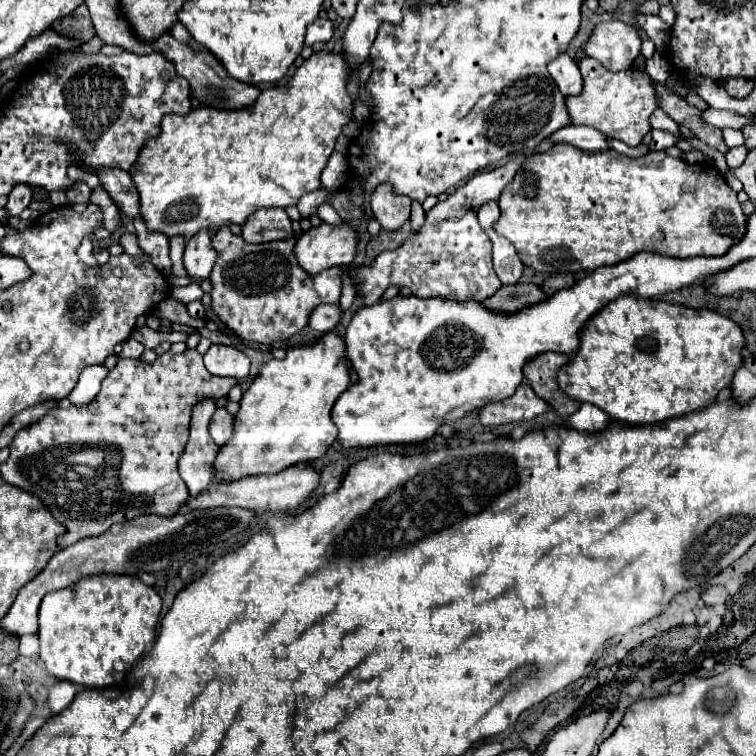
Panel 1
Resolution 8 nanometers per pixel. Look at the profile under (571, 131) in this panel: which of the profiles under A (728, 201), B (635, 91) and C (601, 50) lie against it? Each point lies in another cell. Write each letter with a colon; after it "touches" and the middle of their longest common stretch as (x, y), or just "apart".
A: touches (581, 148)
B: touches (590, 126)
C: apart

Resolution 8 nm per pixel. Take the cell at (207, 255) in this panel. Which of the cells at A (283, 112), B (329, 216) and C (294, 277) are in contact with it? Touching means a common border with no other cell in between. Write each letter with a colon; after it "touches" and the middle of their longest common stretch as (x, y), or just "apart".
A: touches (198, 232)
B: apart
C: touches (215, 257)

